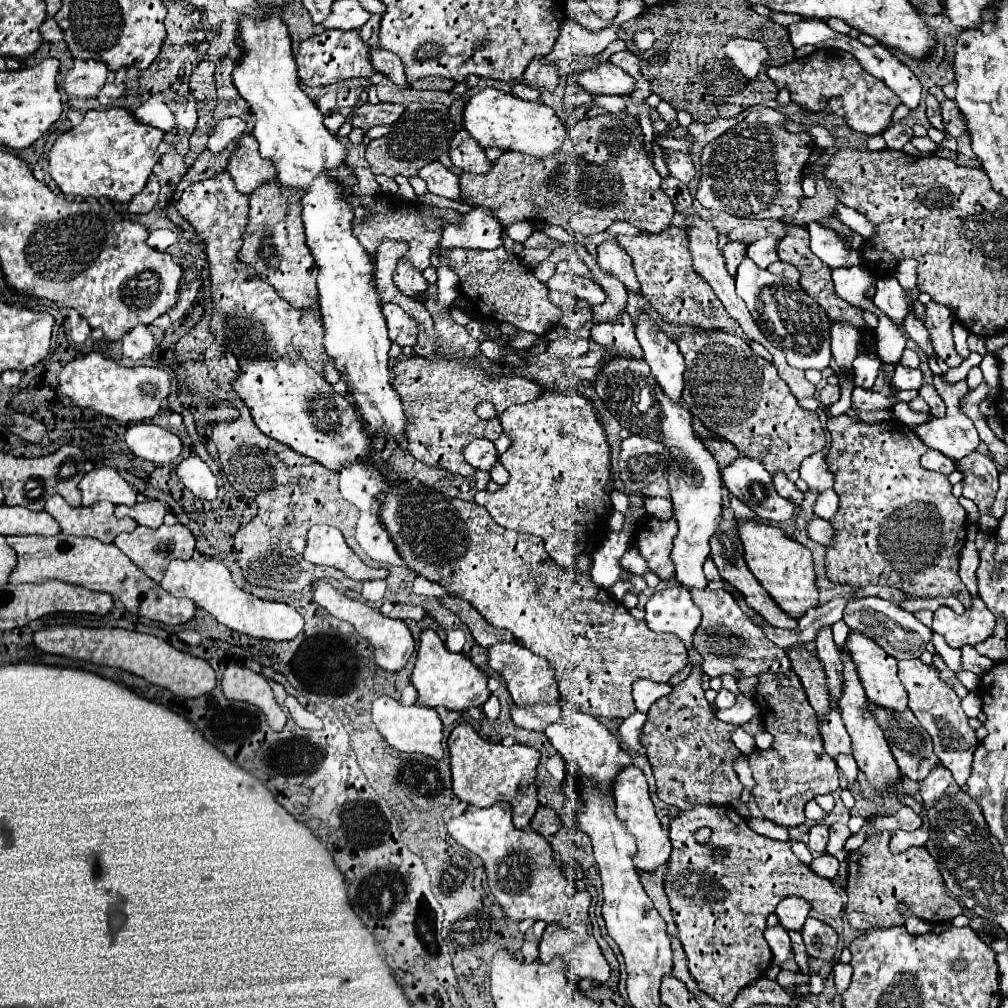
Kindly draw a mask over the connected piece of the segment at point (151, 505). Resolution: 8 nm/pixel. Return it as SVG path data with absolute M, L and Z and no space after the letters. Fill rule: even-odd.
M138 496L138 502L134 506L124 506L124 504L118 504L116 506L116 516L118 518L124 518L124 516L130 516L134 520L138 520L138 524L142 526L148 526L148 528L158 528L162 526L164 522L164 516L168 512L168 506L164 502L158 502L158 500L150 500L146 496Z

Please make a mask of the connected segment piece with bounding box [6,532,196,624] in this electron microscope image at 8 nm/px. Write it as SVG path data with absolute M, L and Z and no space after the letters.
M8 536L8 544L18 554L18 566L10 574L10 584L42 582L48 578L80 584L96 592L108 592L118 596L128 612L146 616L164 624L184 624L194 616L196 604L190 598L176 598L166 592L158 582L148 578L116 544L104 544L96 538L78 536Z

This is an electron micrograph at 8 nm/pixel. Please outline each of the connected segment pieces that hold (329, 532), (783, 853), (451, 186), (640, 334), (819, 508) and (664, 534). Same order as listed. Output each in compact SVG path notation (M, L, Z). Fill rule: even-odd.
M316 524L308 530L308 542L304 550L304 558L312 564L324 564L342 570L346 576L354 580L376 580L386 578L386 568L370 568L366 566L346 544L342 532L334 526Z
M698 806L686 812L680 812L670 822L670 840L672 840L672 856L670 870L664 878L666 894L670 898L672 914L678 924L678 938L688 956L688 970L692 978L696 978L700 990L714 998L722 1006L730 1006L738 992L748 984L756 982L766 974L772 964L772 950L764 938L766 918L776 910L776 906L788 896L804 898L814 912L824 916L840 916L842 898L836 892L834 884L828 878L814 874L804 862L800 862L792 850L790 842L772 840L756 834L744 822L742 816L732 806ZM702 826L710 826L712 840L706 844L696 842L696 830ZM722 846L728 850L728 858L724 862L712 860L712 848Z
M432 162L428 166L424 166L418 176L428 184L428 190L436 196L442 196L442 198L448 198L448 200L456 200L456 202L462 202L462 204L468 204L466 200L460 200L462 198L462 190L460 190L460 178L446 170L440 162Z
M648 314L640 316L636 322L636 338L644 350L644 360L664 394L674 402L682 402L686 364L678 346L664 332L660 332Z
M832 488L824 490L814 504L814 514L824 520L830 520L830 516L834 516L838 512L838 504L840 504L840 500L838 500L836 492L832 492Z
M646 516L638 526L640 528L636 532L636 546L648 560L648 570L656 572L660 578L674 576L674 564L670 554L672 554L672 542L678 532L676 520L674 518L658 520Z

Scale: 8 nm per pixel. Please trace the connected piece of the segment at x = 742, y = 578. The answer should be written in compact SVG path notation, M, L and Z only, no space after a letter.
M722 520L722 522L720 522L718 532L716 532L716 534L712 536L712 540L710 540L710 548L712 548L710 558L712 558L714 564L718 566L722 580L726 580L726 582L730 582L734 588L738 588L738 590L744 594L744 598L746 598L746 602L748 602L750 608L754 608L756 612L760 612L760 614L764 616L764 620L766 620L768 624L776 626L776 628L788 628L788 630L798 628L798 620L792 618L790 614L784 614L784 610L770 598L770 594L760 586L760 582L758 582L758 580L754 578L754 574L748 570L748 566L746 566L746 562L744 562L744 556L742 556L742 542L740 542L740 538L738 538L736 520Z

